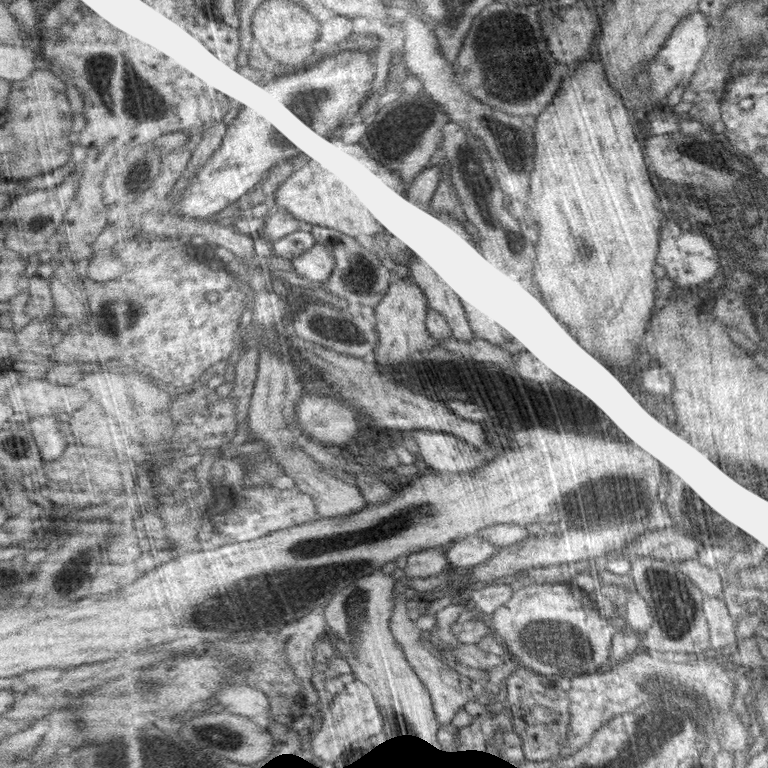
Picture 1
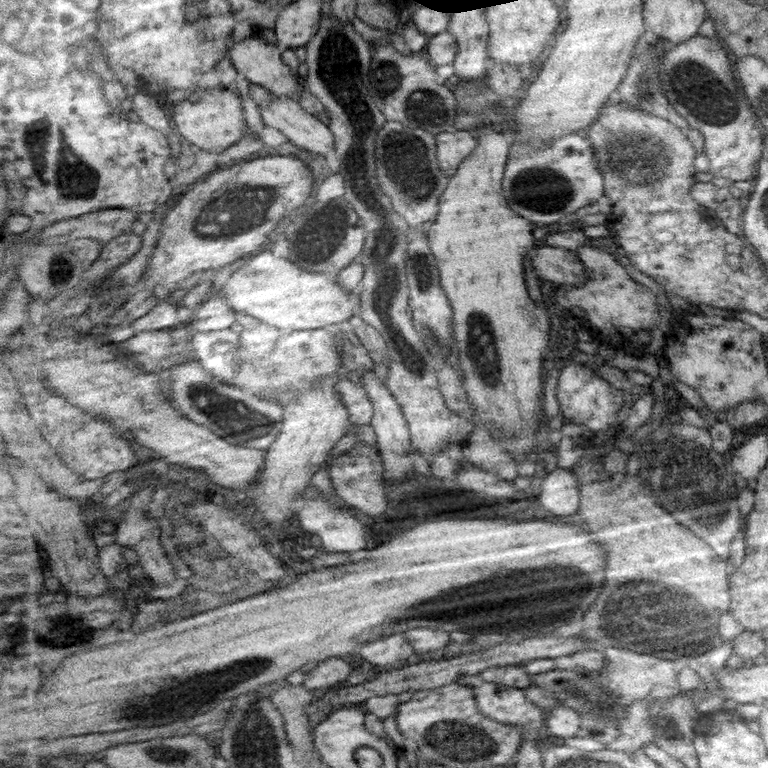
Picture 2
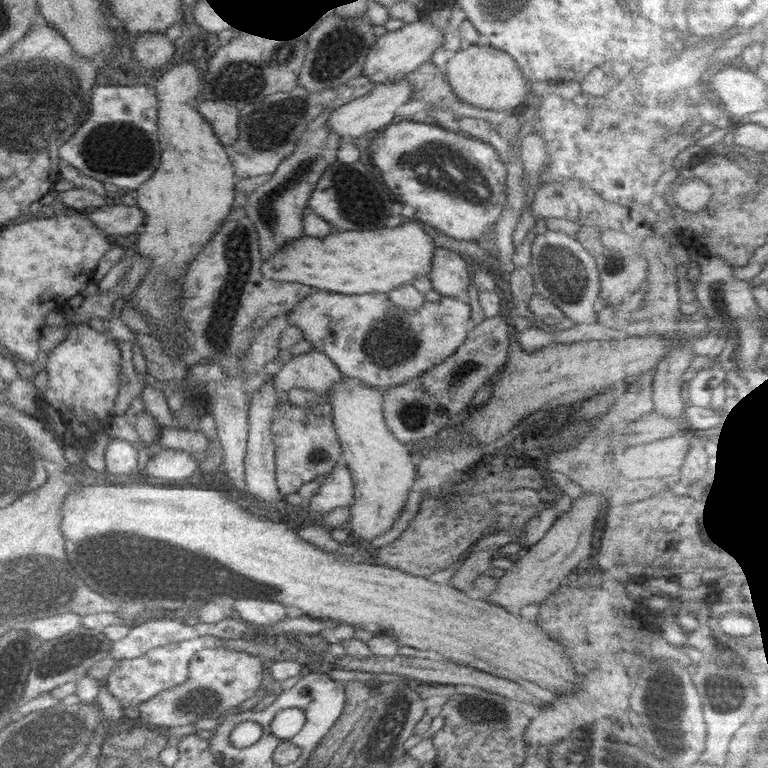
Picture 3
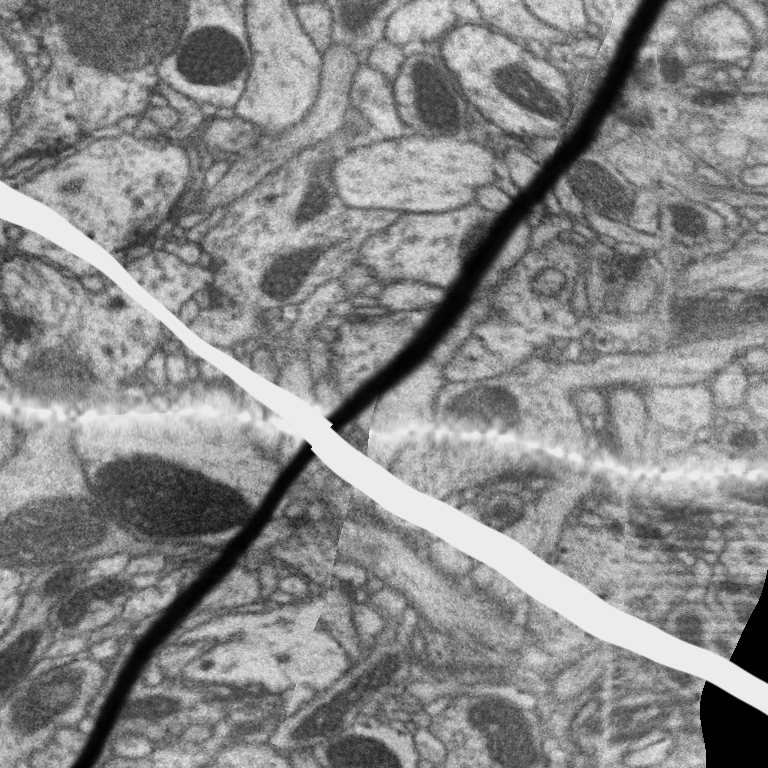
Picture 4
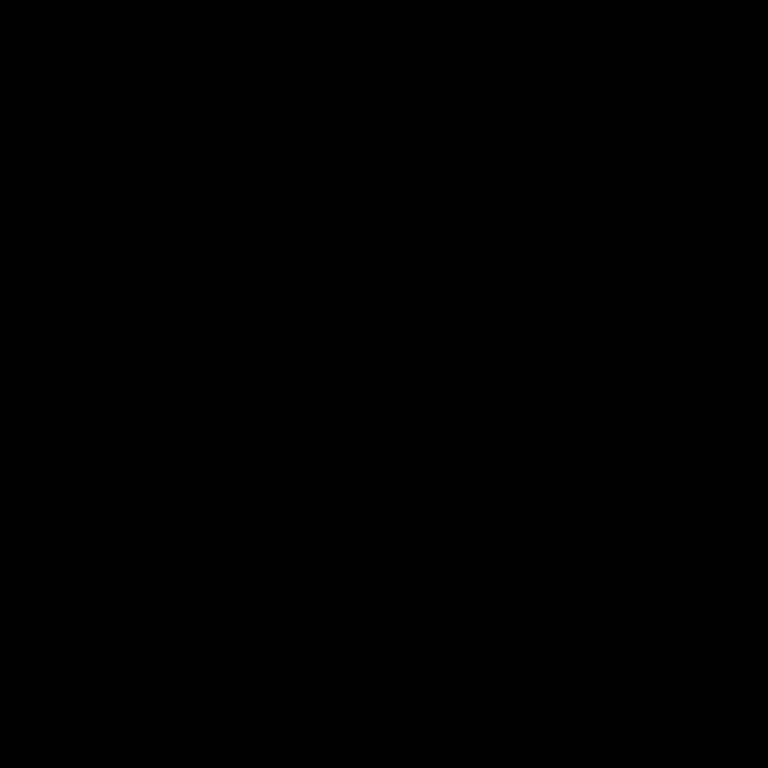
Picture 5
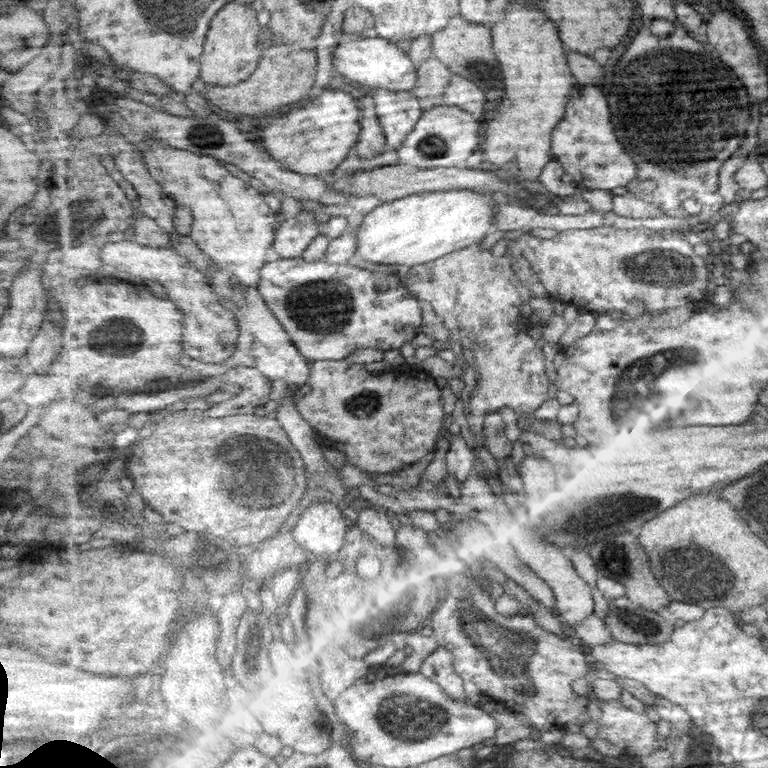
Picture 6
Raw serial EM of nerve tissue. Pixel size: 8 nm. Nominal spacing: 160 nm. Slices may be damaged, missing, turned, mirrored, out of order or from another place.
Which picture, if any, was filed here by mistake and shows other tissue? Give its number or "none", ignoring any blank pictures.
none

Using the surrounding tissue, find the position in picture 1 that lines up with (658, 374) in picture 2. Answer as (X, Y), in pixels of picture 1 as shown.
(749, 242)

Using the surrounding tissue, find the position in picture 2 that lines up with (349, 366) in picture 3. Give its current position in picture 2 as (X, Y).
(313, 392)

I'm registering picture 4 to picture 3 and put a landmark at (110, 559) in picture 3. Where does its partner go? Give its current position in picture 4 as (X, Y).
(146, 494)

